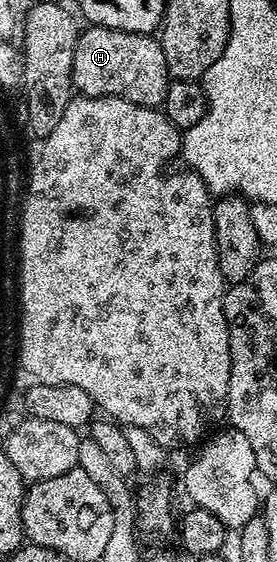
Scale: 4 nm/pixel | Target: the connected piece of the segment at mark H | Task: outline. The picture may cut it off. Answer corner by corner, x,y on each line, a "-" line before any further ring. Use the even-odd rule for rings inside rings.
90,25
83,28
75,45
71,79
84,97
123,97
137,105
158,107
165,102
172,80
162,42
148,33
129,33

